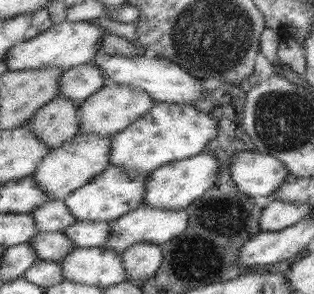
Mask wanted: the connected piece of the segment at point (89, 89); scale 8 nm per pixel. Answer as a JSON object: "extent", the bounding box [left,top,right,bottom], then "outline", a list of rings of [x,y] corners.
{"extent":[59,62,106,103],"outline":[[[93,62],[76,65],[66,70],[60,82],[59,96],[81,103],[106,86],[103,68]]]}

